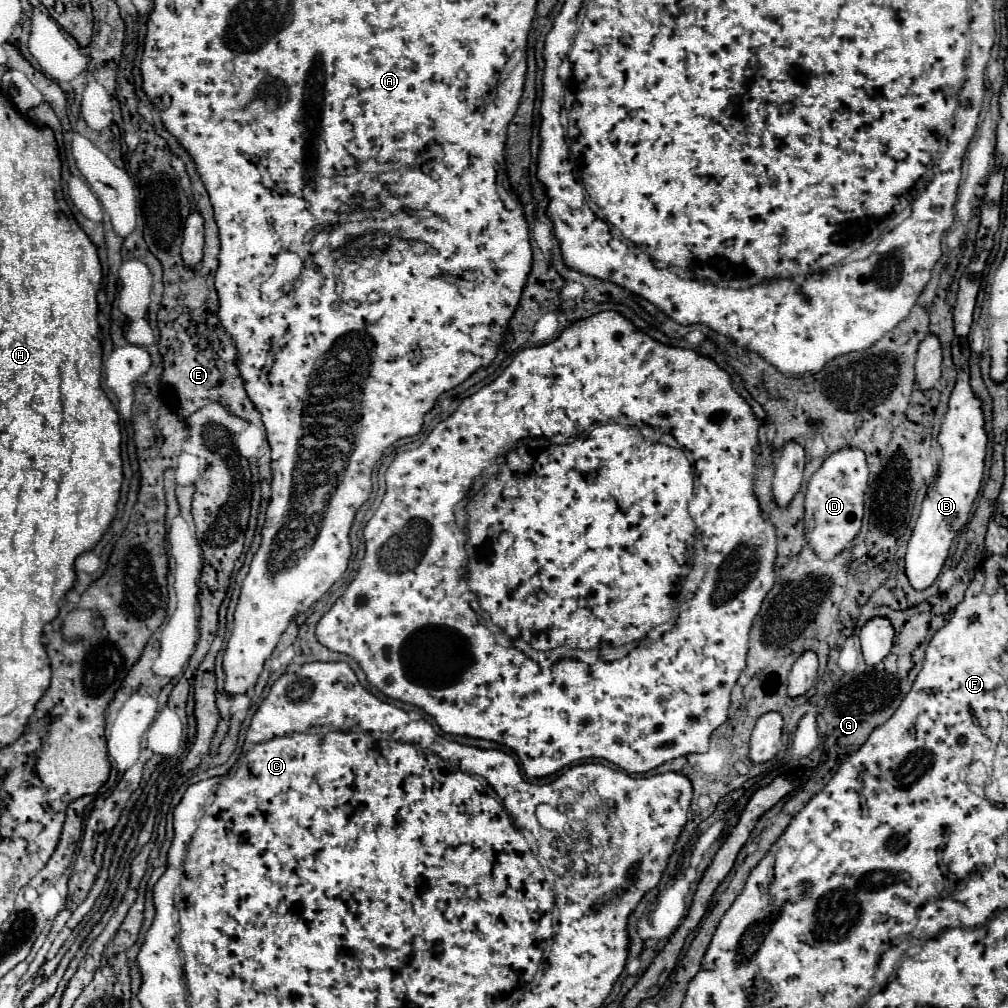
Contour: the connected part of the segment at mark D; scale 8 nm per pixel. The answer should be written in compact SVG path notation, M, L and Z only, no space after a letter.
M842 448L830 454L816 470L806 490L806 540L822 560L842 552L862 526L864 490L868 484L866 454L860 448Z

